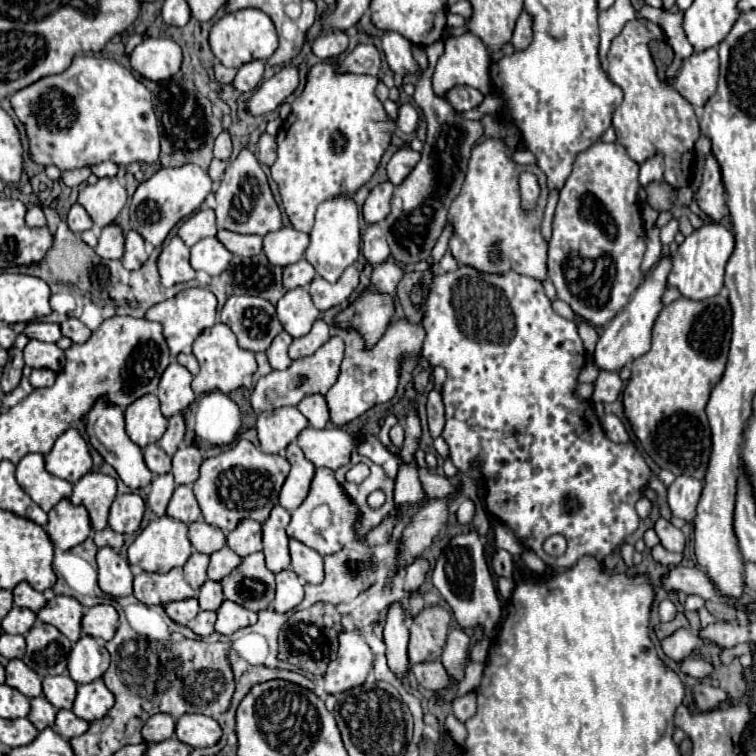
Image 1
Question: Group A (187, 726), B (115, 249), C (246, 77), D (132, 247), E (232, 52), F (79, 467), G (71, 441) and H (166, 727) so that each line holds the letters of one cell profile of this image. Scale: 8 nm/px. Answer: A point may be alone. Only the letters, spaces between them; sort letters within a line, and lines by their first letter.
A
B
C
D
E
F G
H

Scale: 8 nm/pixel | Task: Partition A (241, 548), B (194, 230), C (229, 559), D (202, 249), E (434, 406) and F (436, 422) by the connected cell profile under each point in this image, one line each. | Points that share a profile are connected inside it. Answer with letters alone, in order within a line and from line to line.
A
B
C
D
E F

